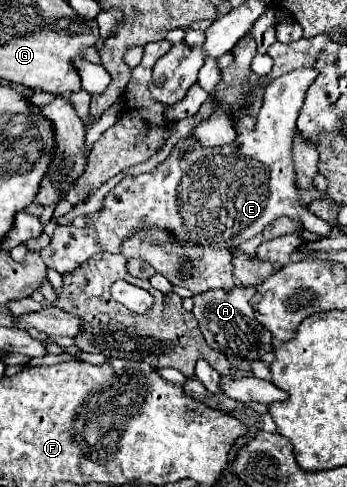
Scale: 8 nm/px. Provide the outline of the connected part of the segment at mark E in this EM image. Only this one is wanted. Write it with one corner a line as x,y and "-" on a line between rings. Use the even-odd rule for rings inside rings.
303,68
271,80
263,94
255,130
239,134
235,142
217,148
195,146
183,158
179,150
173,148
171,156
155,170
139,176
125,176
103,198
103,206
95,214
89,214
87,226
55,228
49,246
41,250
43,262
59,274
71,272
95,252
117,252
123,238
147,230
149,226
169,228
181,242
237,248
279,216
289,216
301,220
309,232
327,238
331,226
299,202
291,162
295,122
317,74
317,70

